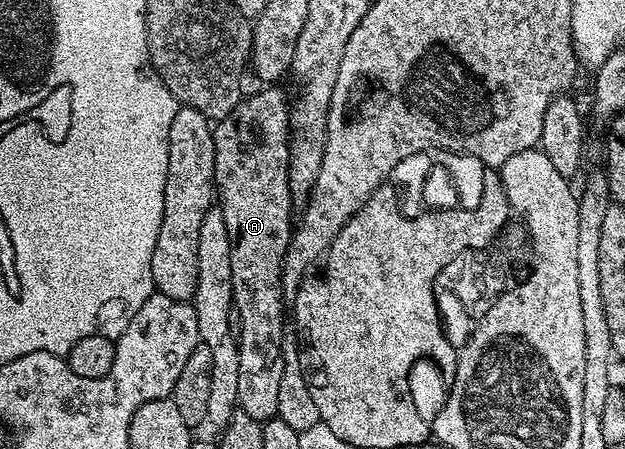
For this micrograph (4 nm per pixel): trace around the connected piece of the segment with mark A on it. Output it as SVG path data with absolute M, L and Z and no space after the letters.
M264 85L252 96L241 98L240 104L225 119L215 124L214 173L218 208L232 230L230 262L233 274L233 304L235 314L240 314L238 325L238 407L250 417L267 421L276 418L278 385L282 381L282 337L284 324L284 258L292 239L292 194L288 184L288 105L289 100L276 85Z

